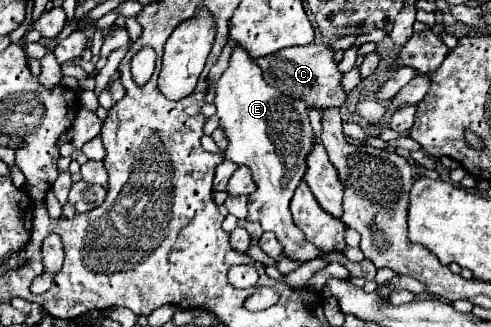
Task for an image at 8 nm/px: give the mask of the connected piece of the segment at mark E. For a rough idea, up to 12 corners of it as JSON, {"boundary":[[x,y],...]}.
{"boundary":[[232,43],[214,91],[224,157],[258,189],[244,221],[310,261],[288,209],[314,133],[304,101],[272,89]]}

